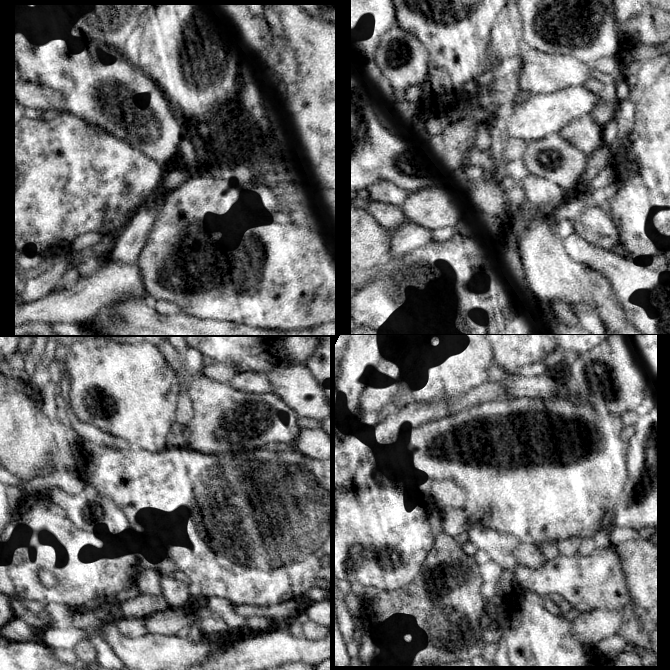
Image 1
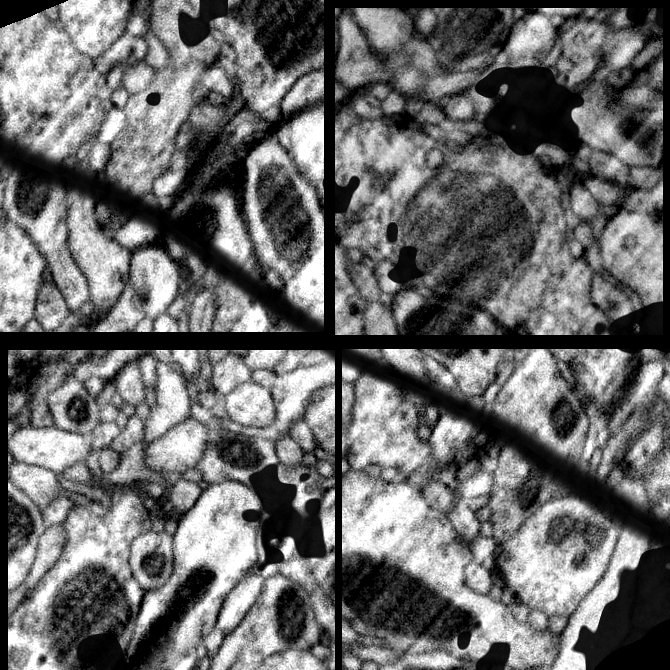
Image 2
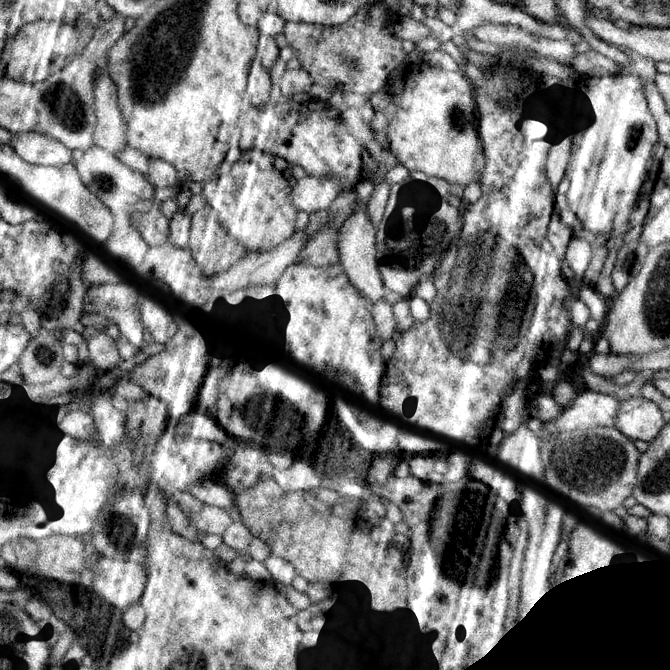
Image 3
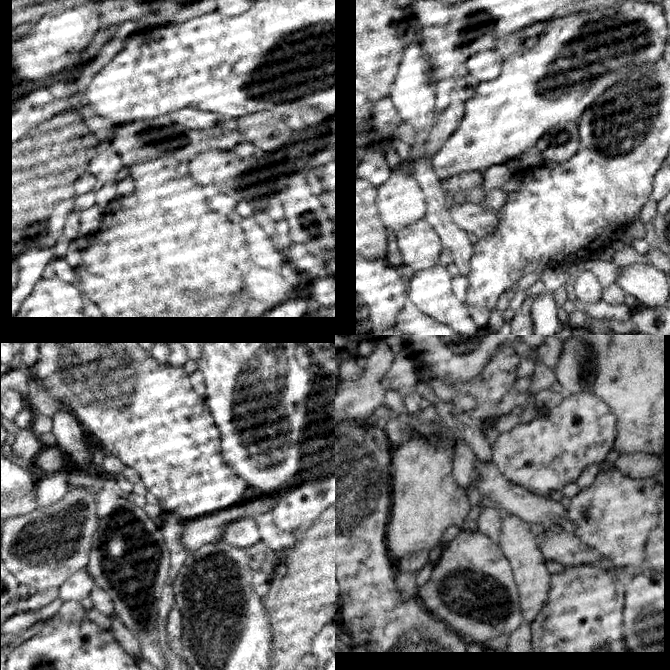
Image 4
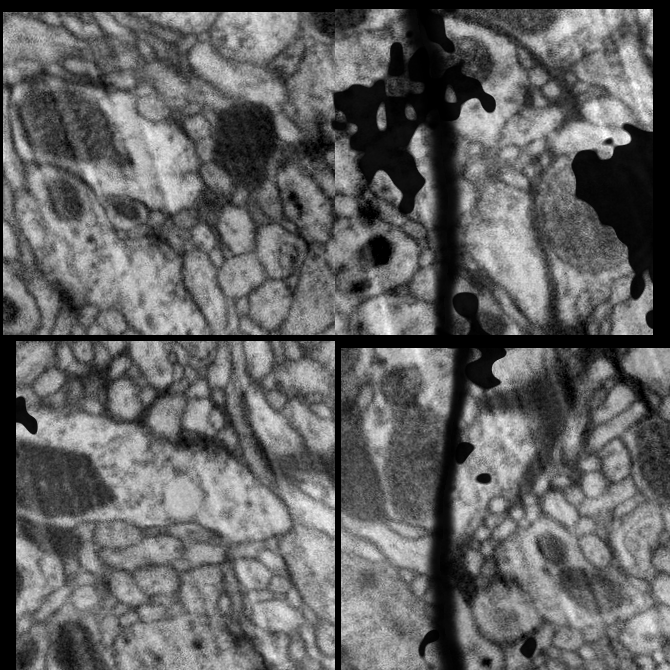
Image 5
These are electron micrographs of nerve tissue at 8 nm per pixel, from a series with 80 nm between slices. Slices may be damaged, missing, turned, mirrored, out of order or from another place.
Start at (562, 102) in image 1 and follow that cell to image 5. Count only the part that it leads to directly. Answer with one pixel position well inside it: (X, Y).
(31, 359)

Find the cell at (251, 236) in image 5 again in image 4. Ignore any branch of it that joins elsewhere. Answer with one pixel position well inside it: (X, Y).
(578, 58)

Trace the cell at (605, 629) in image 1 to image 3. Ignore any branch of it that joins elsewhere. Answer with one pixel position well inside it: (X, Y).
(309, 195)

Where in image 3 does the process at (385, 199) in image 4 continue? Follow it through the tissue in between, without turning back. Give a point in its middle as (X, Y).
(176, 267)

